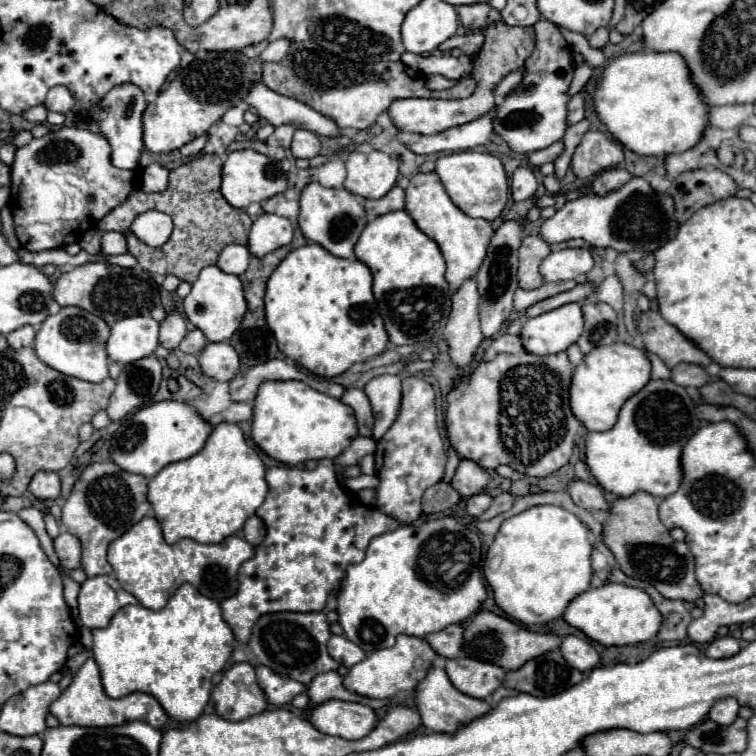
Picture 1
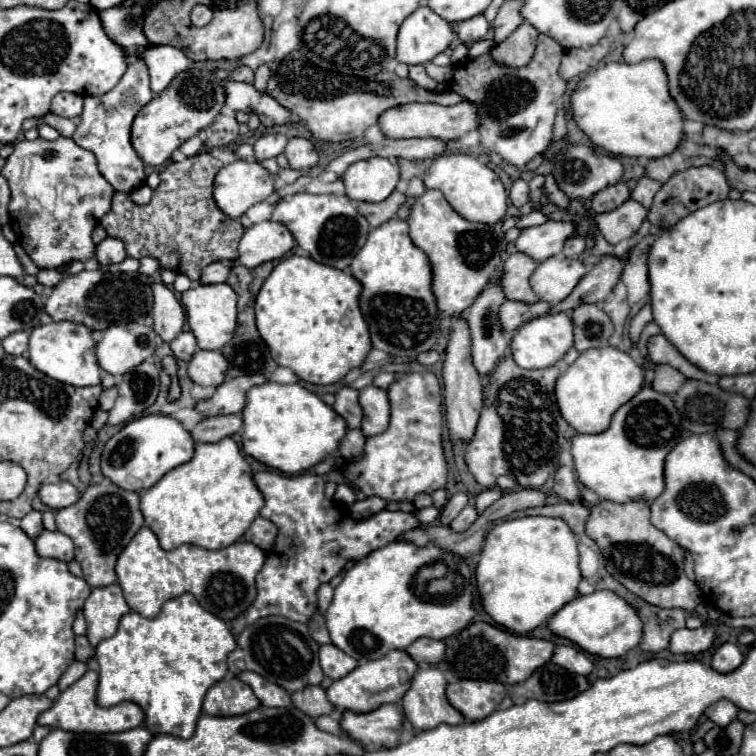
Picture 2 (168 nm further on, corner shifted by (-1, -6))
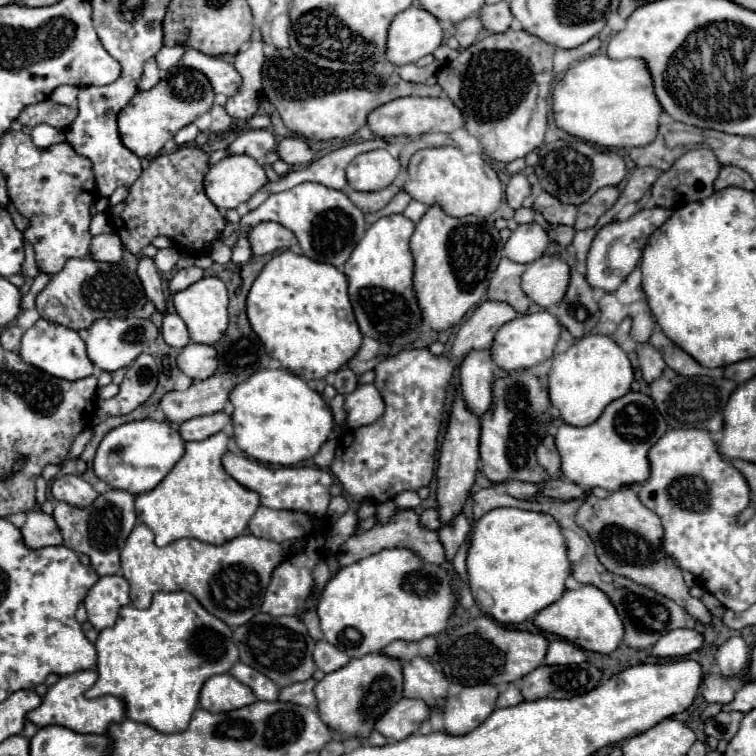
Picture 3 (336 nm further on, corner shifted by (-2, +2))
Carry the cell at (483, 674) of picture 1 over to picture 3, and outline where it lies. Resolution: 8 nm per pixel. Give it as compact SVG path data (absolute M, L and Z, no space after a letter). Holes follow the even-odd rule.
M490 684L468 686L456 698L448 698L442 710L444 730L452 732L452 736L462 736L464 732L472 732L480 720L486 720L496 708L498 688Z

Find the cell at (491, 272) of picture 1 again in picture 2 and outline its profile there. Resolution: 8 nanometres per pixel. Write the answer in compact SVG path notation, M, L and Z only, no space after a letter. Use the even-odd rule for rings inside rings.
M489 282L487 288L483 288L483 292L479 292L479 296L475 298L475 304L471 304L471 308L467 308L465 312L469 328L471 328L471 340L473 340L471 358L479 374L491 374L499 358L507 352L509 334L503 332L503 326L499 324L499 308L505 300L507 298L503 296L503 286L499 282Z

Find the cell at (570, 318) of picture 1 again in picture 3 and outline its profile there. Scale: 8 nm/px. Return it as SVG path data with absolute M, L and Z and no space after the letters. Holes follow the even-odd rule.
M540 310L534 314L524 314L518 316L510 322L506 322L494 336L490 352L492 352L492 360L498 368L502 368L504 372L512 372L512 370L524 370L524 368L532 368L548 358L552 358L556 342L560 338L560 322L554 314Z

